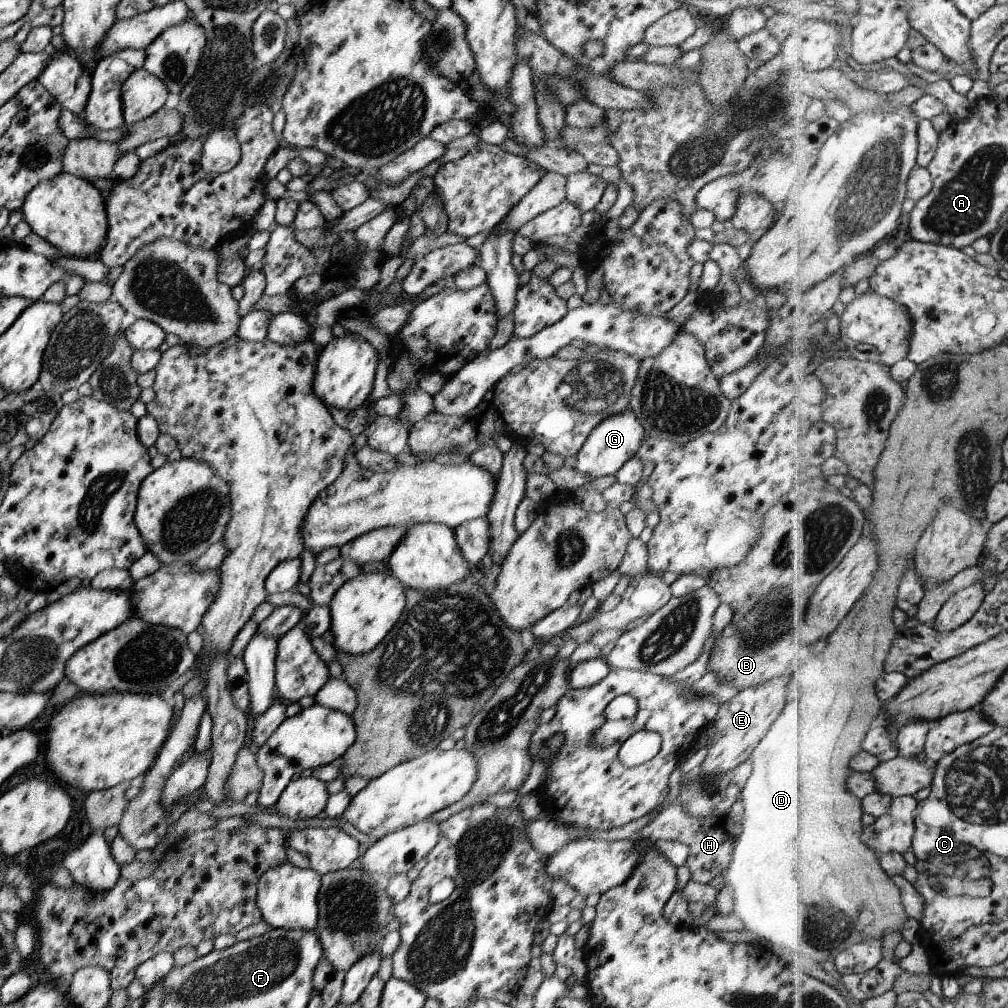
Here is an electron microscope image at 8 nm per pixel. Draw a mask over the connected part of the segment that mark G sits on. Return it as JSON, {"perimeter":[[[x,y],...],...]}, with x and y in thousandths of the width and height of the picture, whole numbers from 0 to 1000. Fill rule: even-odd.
{"perimeter":[[[626,406],[604,412],[596,416],[596,419],[593,419],[581,433],[580,438],[572,447],[570,464],[568,465],[573,469],[590,474],[610,470],[619,458],[629,452],[638,434],[636,422],[631,418]]]}

